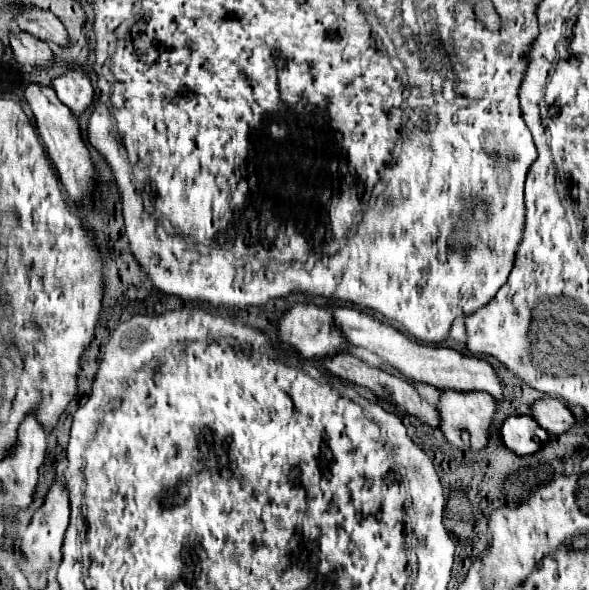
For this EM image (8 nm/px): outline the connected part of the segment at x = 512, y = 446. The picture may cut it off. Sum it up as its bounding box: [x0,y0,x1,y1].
[498,415,548,455]

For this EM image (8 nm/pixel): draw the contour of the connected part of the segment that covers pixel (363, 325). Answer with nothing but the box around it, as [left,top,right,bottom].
[334,307,502,399]

